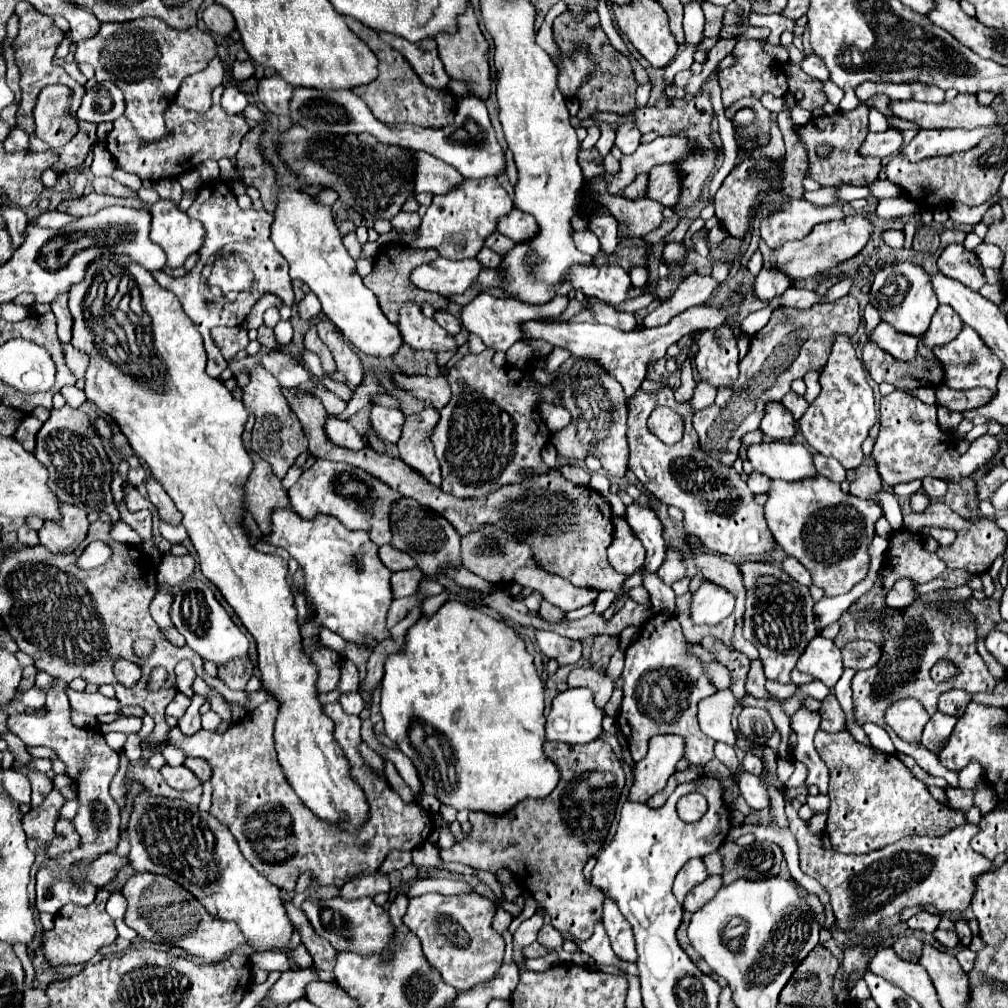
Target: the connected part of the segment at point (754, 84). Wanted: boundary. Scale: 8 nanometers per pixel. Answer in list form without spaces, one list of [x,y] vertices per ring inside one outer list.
[[[738,40],[732,50],[732,56],[736,60],[734,66],[730,66],[718,74],[724,108],[728,108],[732,102],[736,102],[738,98],[744,98],[744,96],[760,98],[766,92],[770,92],[774,96],[784,96],[788,92],[786,74],[784,74],[782,66],[764,50],[764,40]]]

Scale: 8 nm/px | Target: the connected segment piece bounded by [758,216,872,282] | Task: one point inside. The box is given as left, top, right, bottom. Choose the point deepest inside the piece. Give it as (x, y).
(829, 243)

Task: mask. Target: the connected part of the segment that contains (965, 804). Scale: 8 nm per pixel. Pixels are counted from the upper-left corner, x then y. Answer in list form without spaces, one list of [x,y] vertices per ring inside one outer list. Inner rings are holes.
[[[980,780],[974,788],[968,788],[968,790],[964,790],[964,788],[948,788],[946,794],[948,794],[950,806],[952,808],[966,808],[968,810],[972,806],[972,802],[974,802],[974,792],[978,788],[982,788],[982,786],[984,786],[984,782]]]

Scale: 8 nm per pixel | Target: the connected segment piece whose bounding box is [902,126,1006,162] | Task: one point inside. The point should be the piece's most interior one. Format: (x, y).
(943, 141)

